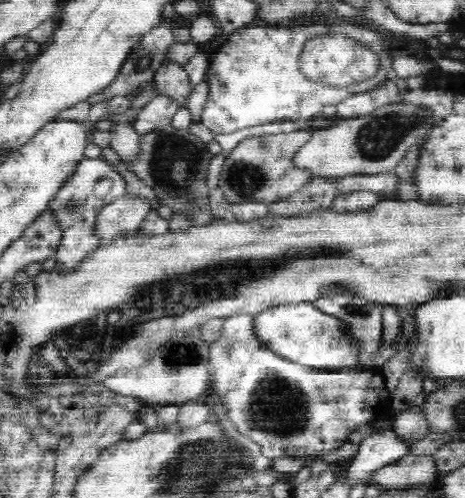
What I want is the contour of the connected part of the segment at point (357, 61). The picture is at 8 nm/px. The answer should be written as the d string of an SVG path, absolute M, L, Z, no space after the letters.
M324 36L308 42L302 52L300 69L312 79L320 79L334 85L347 85L352 81L359 81L374 76L378 61L369 50L360 48L353 40L341 36Z

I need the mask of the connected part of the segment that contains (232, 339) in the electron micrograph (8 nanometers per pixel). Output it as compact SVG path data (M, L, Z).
M253 315L224 319L220 338L209 344L211 392L216 392L228 422L238 434L260 445L262 454L274 458L308 458L334 454L350 443L350 434L360 425L378 419L382 408L390 405L392 393L382 372L370 366L339 369L311 369L294 364L259 347L253 338Z

